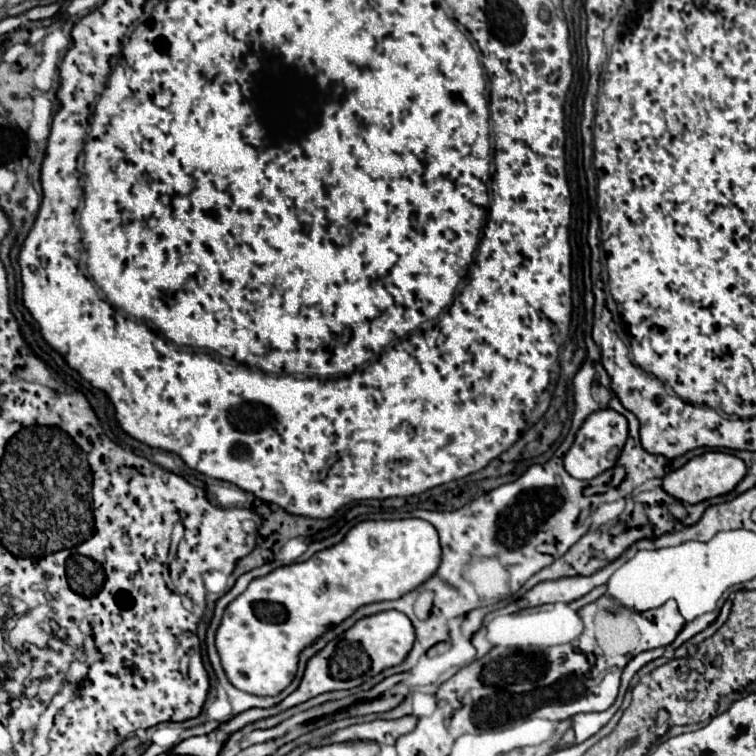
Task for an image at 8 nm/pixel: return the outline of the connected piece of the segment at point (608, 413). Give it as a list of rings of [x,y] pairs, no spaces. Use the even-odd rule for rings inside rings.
[[[597,410],[583,422],[571,450],[565,454],[563,458],[565,470],[577,480],[591,480],[603,474],[605,470],[615,468],[617,458],[625,446],[625,440],[627,440],[627,420],[615,410]]]

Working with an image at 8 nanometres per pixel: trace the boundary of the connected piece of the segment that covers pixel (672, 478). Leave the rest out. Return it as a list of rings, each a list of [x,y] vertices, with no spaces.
[[[705,452],[701,456],[691,458],[679,470],[667,474],[663,478],[663,490],[683,504],[699,504],[703,500],[729,494],[745,476],[747,476],[747,466],[737,456],[723,454],[723,452]]]

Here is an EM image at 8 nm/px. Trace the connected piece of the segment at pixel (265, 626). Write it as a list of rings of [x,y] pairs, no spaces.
[[[419,518],[369,520],[351,528],[337,546],[321,550],[305,562],[281,566],[263,578],[255,578],[247,590],[225,608],[223,622],[217,630],[215,644],[229,682],[255,696],[277,696],[293,682],[299,666],[299,654],[307,646],[319,640],[327,630],[347,620],[357,608],[373,602],[399,600],[407,592],[417,590],[435,574],[439,562],[439,534],[429,522]]]

